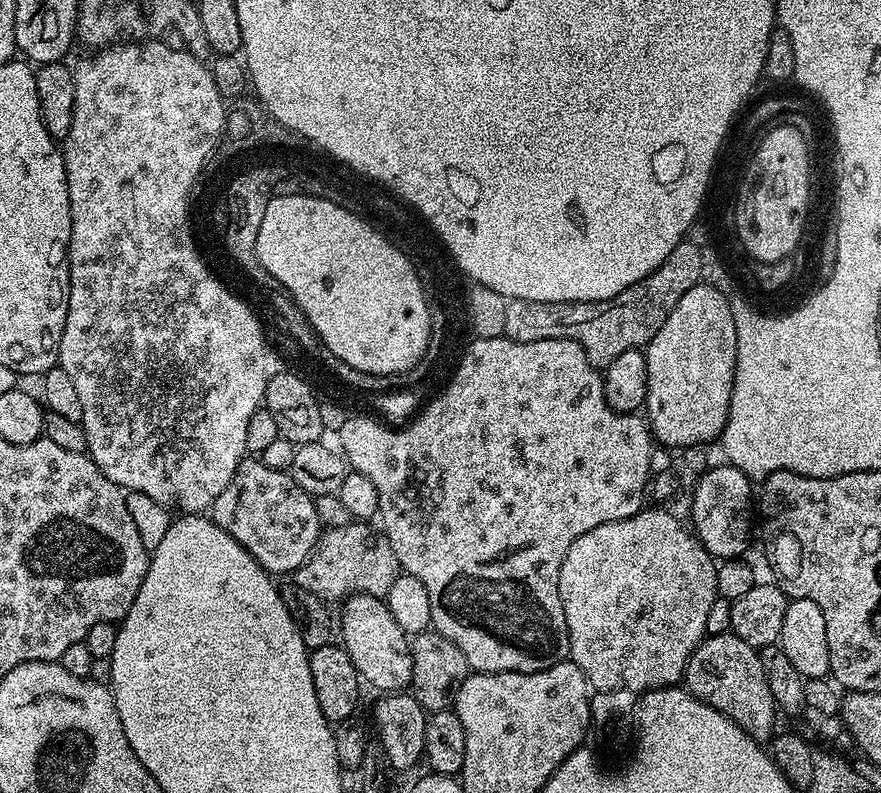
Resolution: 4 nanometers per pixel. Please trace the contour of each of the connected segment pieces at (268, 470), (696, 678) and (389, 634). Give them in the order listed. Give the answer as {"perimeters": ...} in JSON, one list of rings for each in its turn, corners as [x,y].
{"perimeters":[[[[246,458],[236,467],[230,486],[214,498],[210,518],[269,574],[295,573],[316,548],[322,535],[314,497],[302,490],[291,474],[266,466],[260,458]]],[[[731,630],[712,635],[705,635],[703,642],[688,659],[683,687],[696,700],[726,714],[726,718],[736,723],[747,736],[752,736],[758,742],[767,741],[777,727],[778,709],[774,694],[770,694],[770,682],[766,674],[762,674],[759,651],[747,645]]],[[[360,592],[343,601],[341,608],[344,609],[340,616],[338,612],[338,636],[361,681],[365,685],[373,684],[380,694],[405,691],[412,683],[410,640],[402,626],[394,622],[387,603],[381,597]]]]}

